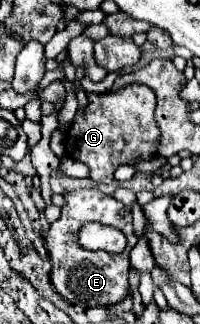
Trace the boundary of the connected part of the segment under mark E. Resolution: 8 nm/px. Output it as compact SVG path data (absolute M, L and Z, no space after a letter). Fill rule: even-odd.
M81 189L73 193L65 193L67 205L61 211L61 217L51 223L51 229L45 237L47 251L53 261L51 269L51 283L55 291L67 299L71 305L83 305L83 307L97 307L97 305L117 305L125 299L129 283L127 283L127 273L129 273L129 251L137 243L137 237L133 233L133 223L131 223L131 209L123 205L121 201L113 199L111 195L105 195L99 189ZM87 221L99 221L105 225L113 225L119 231L125 233L127 237L127 247L123 253L105 253L105 251L87 251L79 245L77 235L81 225Z

